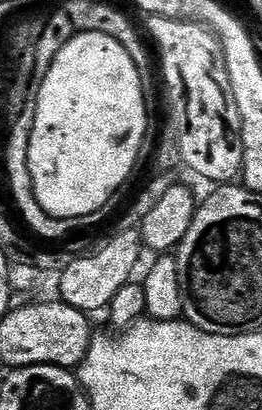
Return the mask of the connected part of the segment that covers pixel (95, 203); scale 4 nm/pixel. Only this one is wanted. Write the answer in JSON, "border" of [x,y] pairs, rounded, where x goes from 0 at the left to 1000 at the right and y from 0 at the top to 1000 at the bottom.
{"border":[[[305,80],[263,95],[198,161],[145,200],[137,288],[111,339],[107,402],[122,466],[187,527],[233,537],[340,527],[405,512],[424,478],[481,446],[531,393],[561,334],[561,237],[546,229],[550,180],[492,144],[492,124],[397,80]]]}

